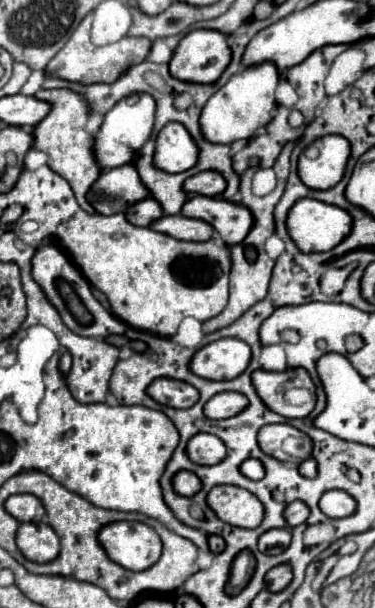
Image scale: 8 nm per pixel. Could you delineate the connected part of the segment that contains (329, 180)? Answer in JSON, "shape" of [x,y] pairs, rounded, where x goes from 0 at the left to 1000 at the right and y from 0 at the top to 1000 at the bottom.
{"shape":[[[899,220],[845,227],[797,257],[797,289],[824,309],[888,309],[915,293],[931,257],[936,240],[925,227]]]}

